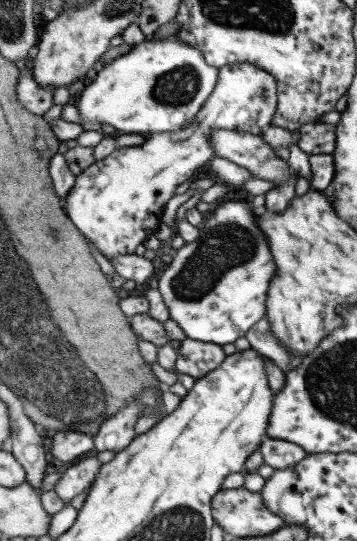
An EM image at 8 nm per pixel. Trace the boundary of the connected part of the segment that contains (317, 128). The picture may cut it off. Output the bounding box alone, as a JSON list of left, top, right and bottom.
[296,121,337,155]

